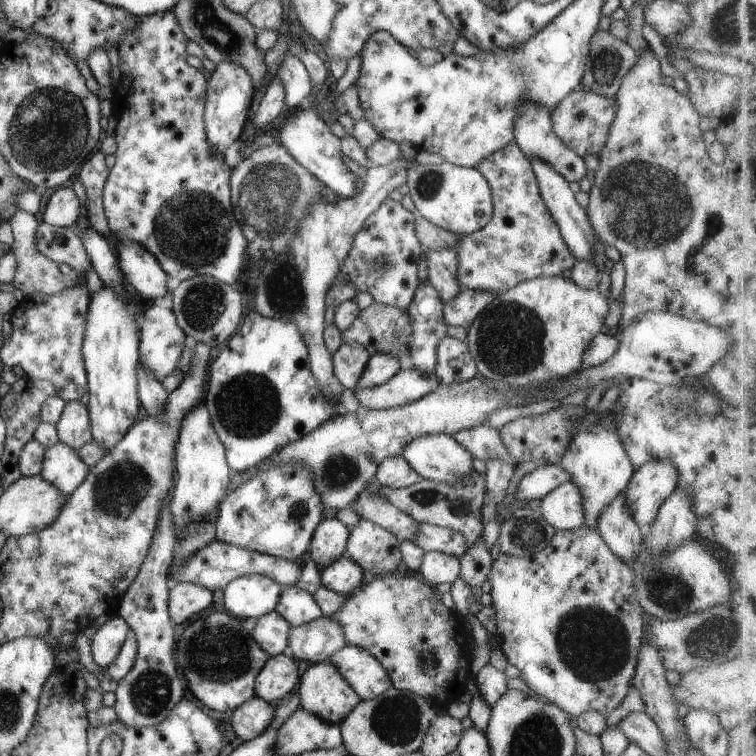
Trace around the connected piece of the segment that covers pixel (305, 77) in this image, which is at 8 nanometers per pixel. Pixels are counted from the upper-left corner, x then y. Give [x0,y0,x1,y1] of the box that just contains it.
[278,55,313,107]

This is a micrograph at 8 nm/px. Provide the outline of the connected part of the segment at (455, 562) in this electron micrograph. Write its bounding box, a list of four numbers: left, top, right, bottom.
[419,551,461,588]

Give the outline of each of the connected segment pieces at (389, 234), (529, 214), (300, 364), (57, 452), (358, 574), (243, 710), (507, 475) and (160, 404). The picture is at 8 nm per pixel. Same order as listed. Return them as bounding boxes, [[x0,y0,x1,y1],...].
[[331,197,424,308],[457,140,577,293],[204,310,340,473],[41,440,89,496],[320,556,366,596],[232,695,275,741],[483,458,515,504],[137,362,169,417]]

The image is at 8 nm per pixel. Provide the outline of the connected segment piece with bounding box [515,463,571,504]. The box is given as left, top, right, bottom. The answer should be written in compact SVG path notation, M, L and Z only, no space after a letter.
M549 463L522 477L515 489L515 498L521 504L529 500L541 500L554 487L570 480L569 474L559 464Z

